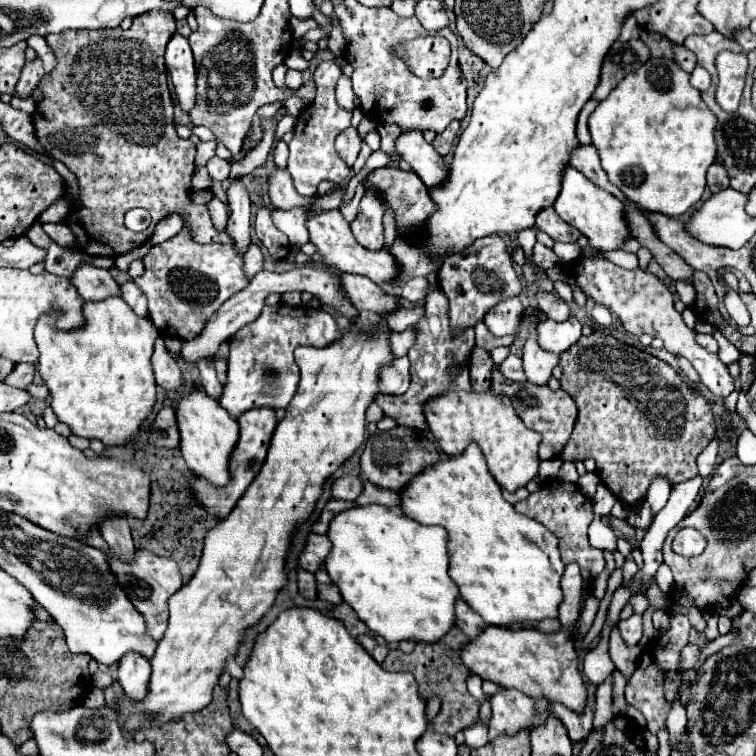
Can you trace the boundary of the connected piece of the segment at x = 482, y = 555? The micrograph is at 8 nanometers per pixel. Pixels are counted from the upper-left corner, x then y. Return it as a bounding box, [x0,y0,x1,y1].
[402,444,564,628]

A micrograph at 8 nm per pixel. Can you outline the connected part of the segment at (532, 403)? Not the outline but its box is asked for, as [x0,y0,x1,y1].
[492,368,578,460]

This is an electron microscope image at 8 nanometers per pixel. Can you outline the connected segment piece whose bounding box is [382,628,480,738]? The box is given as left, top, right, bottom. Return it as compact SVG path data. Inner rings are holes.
M452 628L440 642L416 644L414 652L410 652L410 654L404 654L400 650L390 650L388 658L382 664L382 668L388 672L414 674L414 678L420 686L422 698L432 698L432 696L442 698L442 710L432 720L432 730L438 734L448 734L452 738L456 736L456 732L466 730L470 724L474 724L474 720L478 720L480 702L476 698L472 698L466 690L466 678L470 676L470 670L462 664L462 658L460 658L460 652L468 642L470 642L470 638L466 638L462 630Z

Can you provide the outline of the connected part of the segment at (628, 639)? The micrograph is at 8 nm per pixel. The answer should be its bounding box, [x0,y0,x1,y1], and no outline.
[620,614,642,646]

